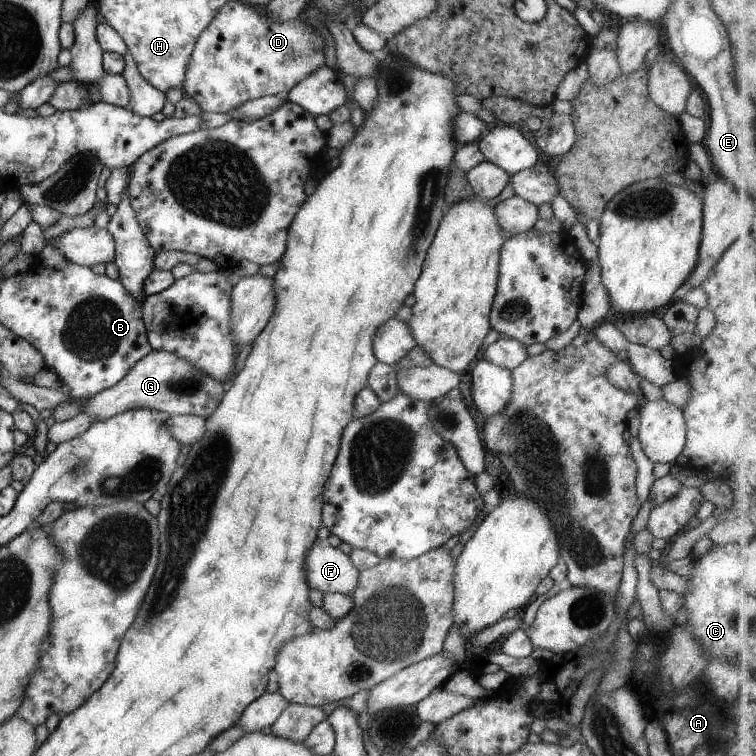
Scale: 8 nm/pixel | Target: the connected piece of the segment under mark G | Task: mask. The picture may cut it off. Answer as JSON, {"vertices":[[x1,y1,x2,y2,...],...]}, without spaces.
{"vertices":[[151,350,134,362,118,384,89,397,89,402,83,409,95,421,103,421,135,408,145,408,166,415,195,415,205,419,217,408,225,389,225,385,193,368,187,360,177,358,172,353]]}

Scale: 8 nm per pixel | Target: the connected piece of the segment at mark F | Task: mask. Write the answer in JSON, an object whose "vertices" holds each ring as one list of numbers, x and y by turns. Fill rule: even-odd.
{"vertices":[[317,540,303,562,305,582,309,589,322,594,351,594,357,584,357,568,339,548]]}

